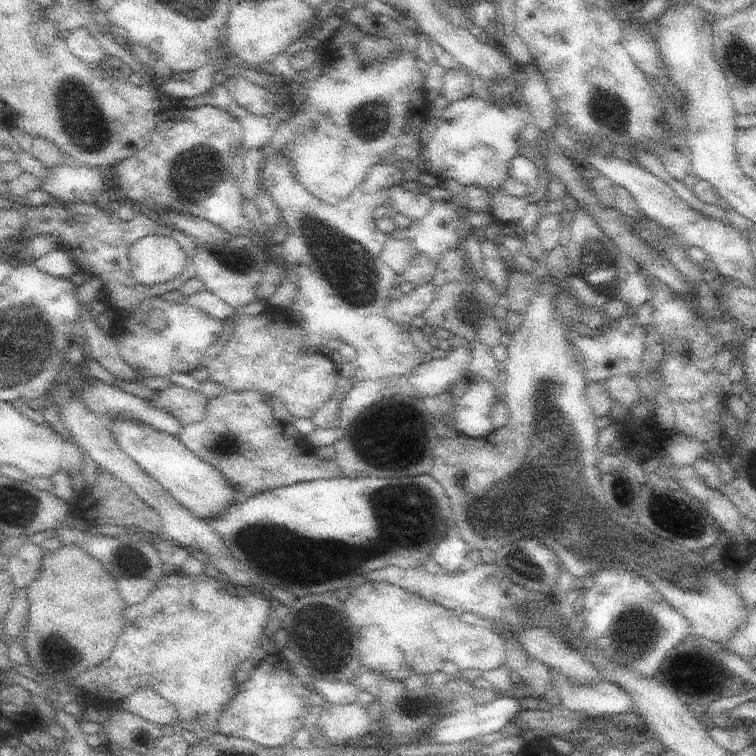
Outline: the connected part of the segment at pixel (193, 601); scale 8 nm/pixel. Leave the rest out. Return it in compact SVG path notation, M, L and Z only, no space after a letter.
M175 571L169 574L163 574L162 578L156 584L156 588L150 593L150 596L146 597L146 600L140 602L140 604L132 604L132 606L127 606L126 609L126 628L124 632L118 638L116 642L116 648L111 652L108 660L101 662L98 666L93 669L88 669L79 674L72 684L71 693L81 698L85 702L86 706L91 708L102 710L106 709L108 712L113 711L118 708L131 694L134 694L138 688L152 688L154 692L158 692L160 696L169 700L176 708L179 714L178 724L185 730L189 730L196 734L197 740L206 740L206 738L211 737L213 734L219 733L219 718L222 716L222 710L225 706L228 706L240 692L240 686L235 682L234 674L236 669L244 660L251 658L252 653L256 650L256 647L260 644L264 638L264 628L268 624L270 616L272 616L272 604L267 594L260 592L256 589L248 589L248 592L244 596L233 596L227 591L227 584L224 581L216 580L215 578L210 578L206 573L200 576L188 576L184 572L177 574Z

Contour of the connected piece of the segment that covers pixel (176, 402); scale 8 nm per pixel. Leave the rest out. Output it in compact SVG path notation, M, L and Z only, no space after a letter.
M173 384L168 388L162 388L162 390L155 390L154 398L149 402L187 425L204 420L206 406L210 400L202 392L188 390L184 386Z

